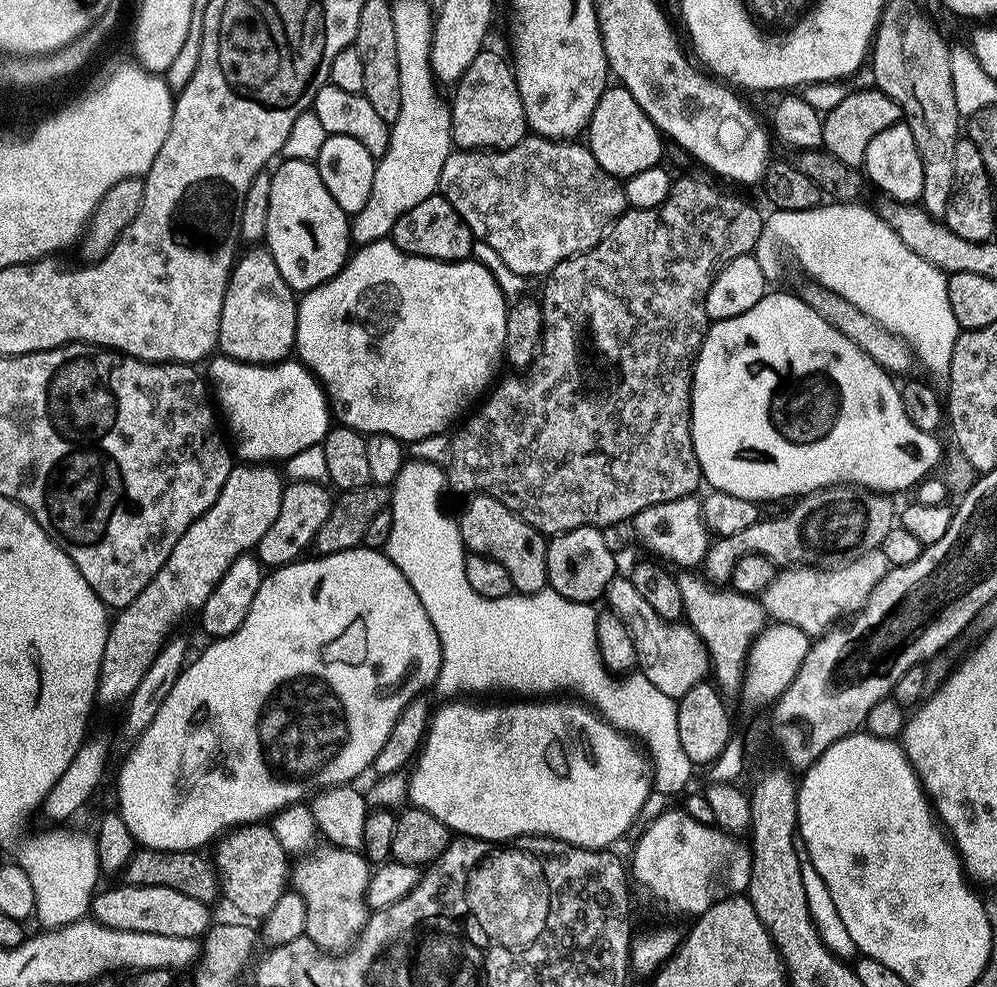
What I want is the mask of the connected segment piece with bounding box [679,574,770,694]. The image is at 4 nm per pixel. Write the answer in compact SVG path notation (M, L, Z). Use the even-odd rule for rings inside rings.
M684 574L679 577L687 623L699 634L712 659L714 680L721 692L731 694L745 687L748 655L757 636L769 627L770 617L759 599L741 596L732 590L713 586L703 575Z

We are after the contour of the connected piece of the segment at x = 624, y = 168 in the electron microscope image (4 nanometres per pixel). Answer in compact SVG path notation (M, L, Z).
M612 86L604 93L602 102L598 102L598 110L594 110L586 144L594 158L598 158L602 170L617 178L627 178L642 174L642 170L661 167L666 140L632 95L625 88Z

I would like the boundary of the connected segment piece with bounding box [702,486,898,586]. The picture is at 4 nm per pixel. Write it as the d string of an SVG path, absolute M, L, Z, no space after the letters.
M851 486L824 488L809 496L799 497L785 516L777 520L761 518L745 532L717 539L704 559L703 575L713 585L728 586L732 583L738 562L744 556L761 556L781 569L811 566L831 570L857 560L867 551L881 551L886 534L890 534L890 530L898 524L898 508L896 512L895 506L888 500L891 499L887 495Z

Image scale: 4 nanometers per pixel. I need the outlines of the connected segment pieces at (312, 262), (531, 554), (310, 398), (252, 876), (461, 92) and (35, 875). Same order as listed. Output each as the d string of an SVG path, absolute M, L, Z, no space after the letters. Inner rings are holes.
M284 160L281 165L272 172L266 247L293 292L313 292L348 266L354 252L350 216L334 202L313 161Z
M473 495L464 508L458 524L458 539L469 553L486 556L489 560L506 566L512 587L521 596L536 596L548 588L548 546L549 541L535 528L504 508L489 496Z
M220 354L207 365L207 368L207 379L214 389L219 411L226 421L230 436L232 431L231 439L234 441L235 455L245 464L271 465L276 462L272 460L292 460L295 456L310 451L311 448L319 449L334 427L334 413L323 384L310 369L299 362L285 362L271 366L243 364Z
M245 826L235 829L215 845L214 865L219 873L223 897L249 921L263 922L290 888L290 855L271 827Z
M485 50L474 58L470 70L455 85L456 97L450 100L452 110L452 142L457 149L465 152L505 152L518 146L523 140L528 139L530 129L526 110L522 106L522 94L516 85L516 73L513 65L508 64L496 52Z
M44 832L21 846L18 863L22 870L26 870L26 874L30 874L30 882L34 882L35 919L41 920L45 929L65 928L91 913L93 900L98 895L102 881L98 850L91 835L83 836L80 832Z

